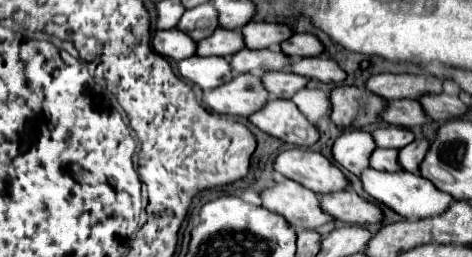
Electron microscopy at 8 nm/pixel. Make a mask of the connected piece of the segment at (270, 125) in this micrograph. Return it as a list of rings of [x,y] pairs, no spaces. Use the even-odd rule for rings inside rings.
[[[268,100],[268,104],[250,116],[250,122],[262,132],[294,146],[312,146],[318,142],[318,128],[306,120],[292,100]]]

